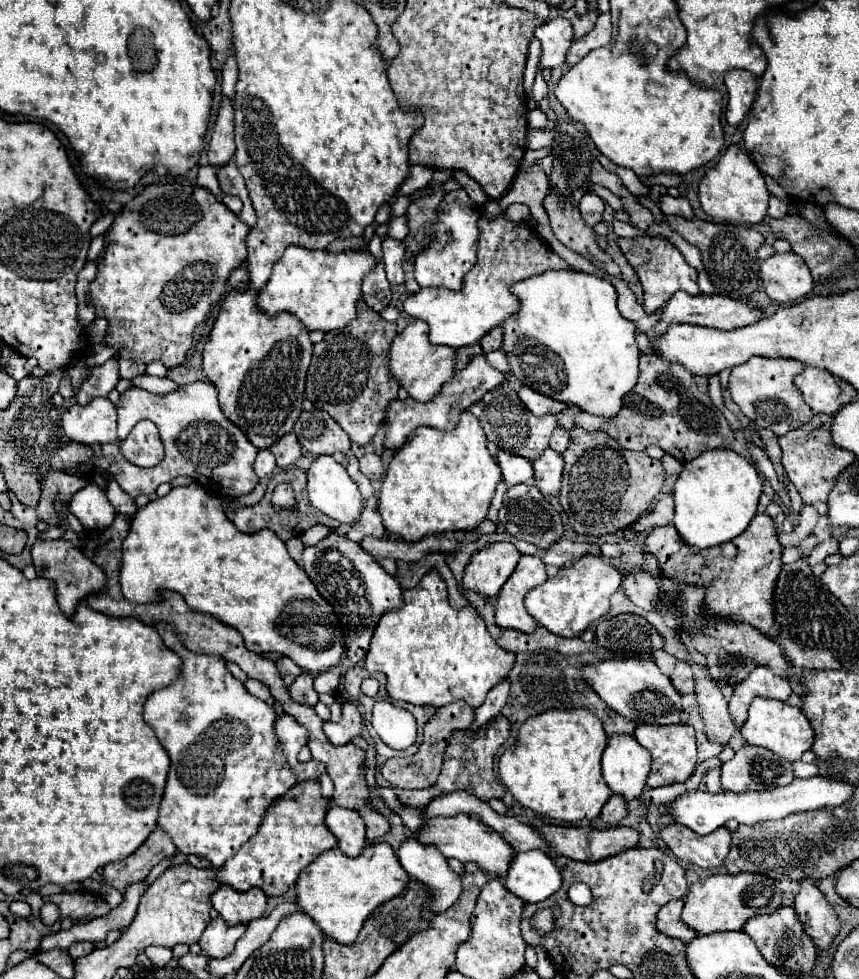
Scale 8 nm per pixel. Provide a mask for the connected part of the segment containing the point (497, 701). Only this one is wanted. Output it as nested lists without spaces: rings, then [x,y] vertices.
[[[506,676],[504,680],[500,680],[500,684],[496,684],[496,686],[488,692],[484,704],[476,710],[476,720],[472,722],[470,728],[480,728],[482,724],[486,724],[486,722],[492,720],[494,716],[498,716],[498,712],[502,710],[502,706],[504,706],[506,700],[508,700],[508,690],[510,690],[510,680],[508,680],[508,676]]]

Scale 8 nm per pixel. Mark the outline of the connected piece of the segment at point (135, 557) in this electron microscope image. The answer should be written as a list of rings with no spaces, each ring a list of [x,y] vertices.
[[[200,484],[172,488],[166,496],[148,502],[134,514],[130,534],[122,544],[118,578],[122,594],[130,602],[154,602],[154,590],[174,590],[184,596],[192,610],[210,614],[236,628],[252,652],[278,652],[310,674],[320,674],[338,666],[346,654],[340,624],[330,624],[330,604],[318,594],[298,562],[290,558],[286,544],[270,530],[258,530],[252,534],[238,532],[224,514],[220,498]]]

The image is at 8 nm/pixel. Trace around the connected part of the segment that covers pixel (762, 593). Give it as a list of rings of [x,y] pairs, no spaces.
[[[758,512],[750,522],[750,528],[746,528],[742,536],[730,540],[730,544],[720,544],[704,550],[686,544],[672,524],[656,526],[646,538],[646,552],[658,558],[664,576],[682,578],[682,582],[686,584],[710,586],[710,592],[706,592],[706,606],[710,614],[746,622],[762,634],[774,632],[770,596],[774,592],[774,578],[778,578],[778,572],[782,568],[782,546],[778,544],[776,526],[768,514]]]

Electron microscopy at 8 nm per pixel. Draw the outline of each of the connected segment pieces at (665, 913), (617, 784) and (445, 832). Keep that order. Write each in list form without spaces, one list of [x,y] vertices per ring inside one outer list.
[[[670,900],[670,904],[666,904],[660,912],[658,912],[658,930],[666,936],[672,936],[672,938],[680,938],[684,942],[692,942],[698,932],[692,930],[688,924],[684,924],[680,920],[680,914],[682,914],[682,906],[684,902],[682,900]]]
[[[628,734],[608,736],[606,750],[602,754],[602,774],[614,794],[622,794],[626,800],[638,798],[646,786],[650,772],[650,754]]]
[[[454,816],[454,818],[432,818],[428,820],[426,826],[420,828],[420,840],[424,844],[436,844],[438,850],[446,856],[446,858],[456,858],[462,864],[466,862],[474,862],[482,872],[494,874],[496,878],[506,878],[510,862],[514,858],[514,850],[510,848],[510,844],[498,834],[494,832],[490,826],[482,824],[476,818],[470,816]]]

